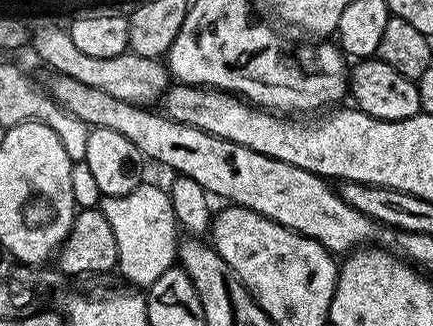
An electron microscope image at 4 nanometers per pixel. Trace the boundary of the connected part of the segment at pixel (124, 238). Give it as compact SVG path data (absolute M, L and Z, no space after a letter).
M141 182L137 189L125 196L104 195L99 205L116 237L118 271L131 281L128 283L139 288L155 283L166 270L172 269L178 257L179 229L170 193L149 182Z

